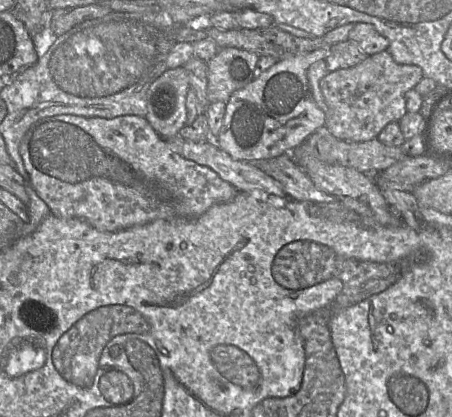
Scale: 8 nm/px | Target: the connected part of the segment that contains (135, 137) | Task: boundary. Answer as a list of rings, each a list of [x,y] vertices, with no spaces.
[[[62,114],[45,117],[37,121],[24,136],[20,145],[20,155],[25,169],[31,177],[31,186],[43,201],[45,201],[52,214],[61,218],[79,218],[101,231],[119,231],[134,226],[144,225],[158,219],[193,219],[203,215],[213,205],[232,200],[238,190],[229,182],[223,180],[209,167],[198,164],[180,153],[174,151],[151,126],[146,117],[136,115],[123,115],[115,118],[83,117],[72,114]]]

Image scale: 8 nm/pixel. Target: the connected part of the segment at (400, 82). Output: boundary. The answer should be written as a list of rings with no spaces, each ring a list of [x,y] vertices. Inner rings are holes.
[[[387,50],[369,56],[354,67],[328,72],[321,80],[330,110],[325,127],[344,141],[366,142],[377,138],[387,124],[399,122],[408,112],[405,93],[414,89],[423,77],[420,67],[396,63]]]

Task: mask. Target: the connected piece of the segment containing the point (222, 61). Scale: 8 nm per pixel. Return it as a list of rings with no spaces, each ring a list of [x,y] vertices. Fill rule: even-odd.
[[[235,47],[219,48],[217,54],[207,62],[208,64],[208,101],[209,103],[222,101],[227,103],[231,95],[247,86],[257,76],[259,55]]]

